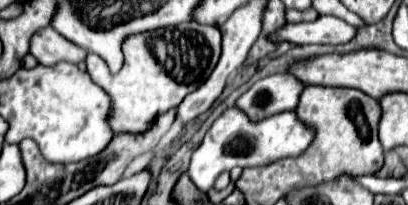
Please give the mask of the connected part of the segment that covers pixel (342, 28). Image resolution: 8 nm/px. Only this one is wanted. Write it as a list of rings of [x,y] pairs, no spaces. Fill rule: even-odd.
[[[319,16],[315,22],[285,24],[269,36],[275,44],[345,44],[355,36],[355,28],[337,16]]]

